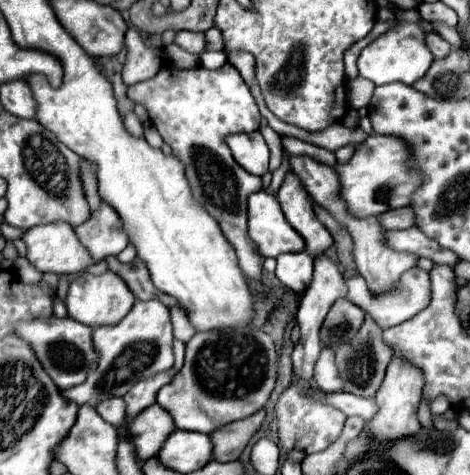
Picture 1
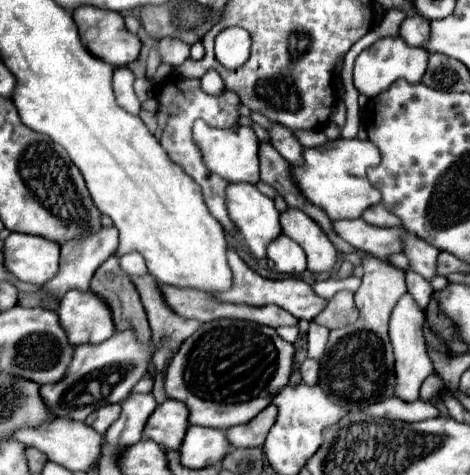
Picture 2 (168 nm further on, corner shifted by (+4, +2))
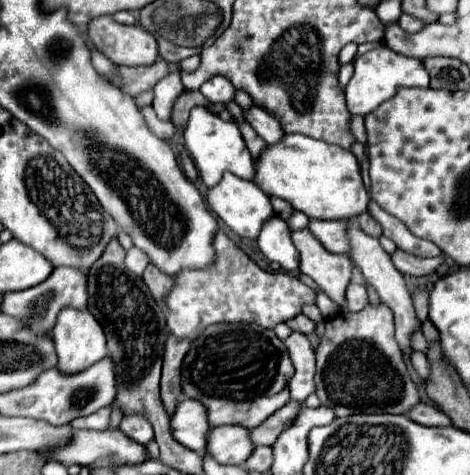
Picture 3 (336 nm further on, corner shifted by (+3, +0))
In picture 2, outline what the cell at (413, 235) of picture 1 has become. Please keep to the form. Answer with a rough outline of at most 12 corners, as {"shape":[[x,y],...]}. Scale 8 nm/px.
{"shape":[[362,218],[334,230],[360,252],[388,260],[400,254],[404,228],[378,228]]}

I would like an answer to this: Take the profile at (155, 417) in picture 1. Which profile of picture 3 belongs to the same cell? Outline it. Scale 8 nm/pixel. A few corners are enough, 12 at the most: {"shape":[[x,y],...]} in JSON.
{"shape":[[185,398],[171,416],[177,442],[203,454],[211,424],[201,402]]}

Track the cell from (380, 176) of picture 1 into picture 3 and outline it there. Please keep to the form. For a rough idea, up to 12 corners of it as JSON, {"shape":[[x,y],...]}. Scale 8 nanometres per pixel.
{"shape":[[285,134],[253,182],[315,220],[367,210],[357,158]]}

